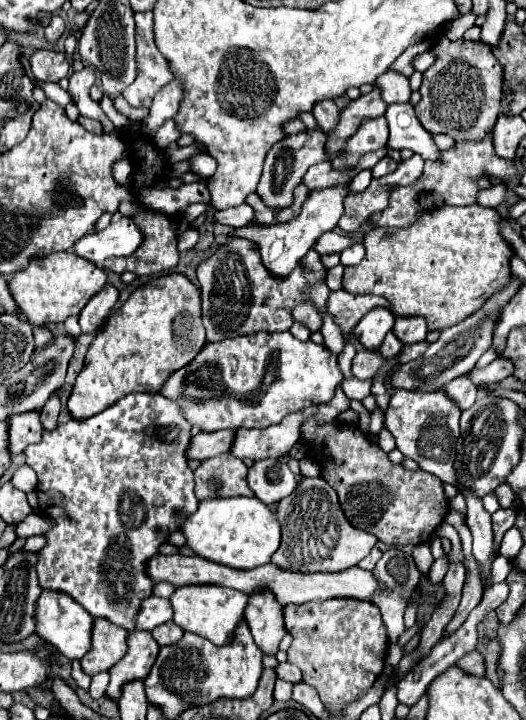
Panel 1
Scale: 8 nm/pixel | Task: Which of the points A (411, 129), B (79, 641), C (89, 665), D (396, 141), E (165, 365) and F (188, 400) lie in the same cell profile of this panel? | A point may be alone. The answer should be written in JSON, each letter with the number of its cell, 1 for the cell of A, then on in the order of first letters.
{"A":1,"B":2,"C":3,"D":1,"E":4,"F":5}

